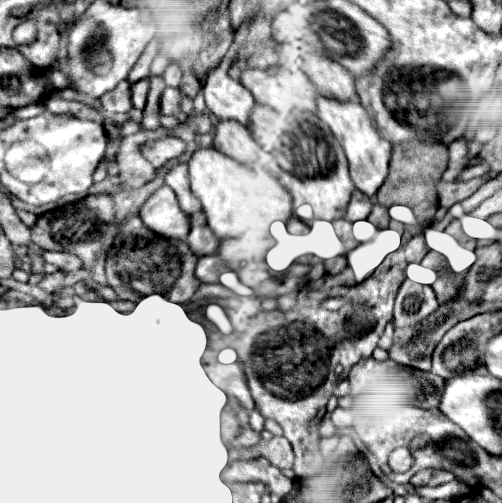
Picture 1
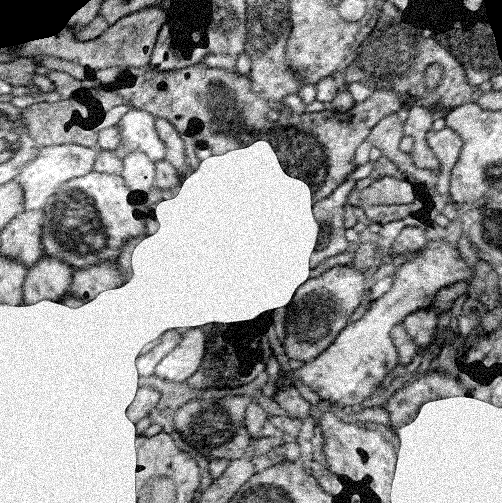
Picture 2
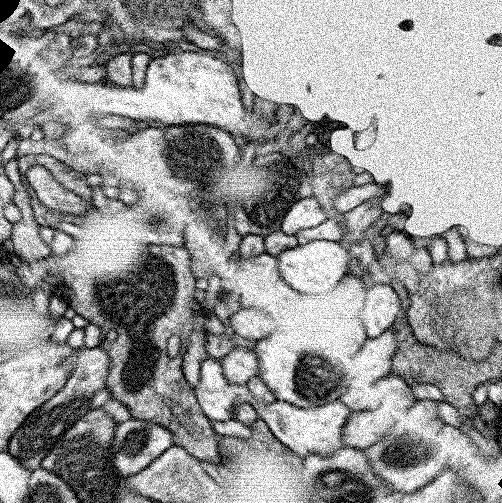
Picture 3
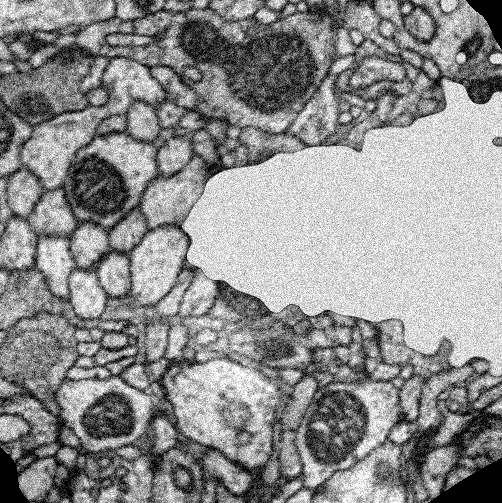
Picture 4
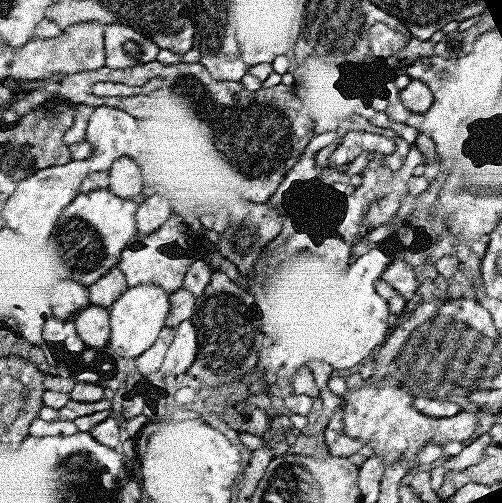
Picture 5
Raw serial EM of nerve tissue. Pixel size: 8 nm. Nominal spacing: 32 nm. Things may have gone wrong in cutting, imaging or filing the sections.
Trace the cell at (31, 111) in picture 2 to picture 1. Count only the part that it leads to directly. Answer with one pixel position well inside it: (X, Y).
(411, 183)

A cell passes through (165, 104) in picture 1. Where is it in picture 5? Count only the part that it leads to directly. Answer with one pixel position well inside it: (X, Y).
(87, 392)

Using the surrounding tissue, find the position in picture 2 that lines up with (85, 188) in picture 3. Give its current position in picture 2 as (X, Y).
(372, 214)

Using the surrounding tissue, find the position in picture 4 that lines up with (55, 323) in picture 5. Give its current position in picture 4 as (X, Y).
(79, 275)

